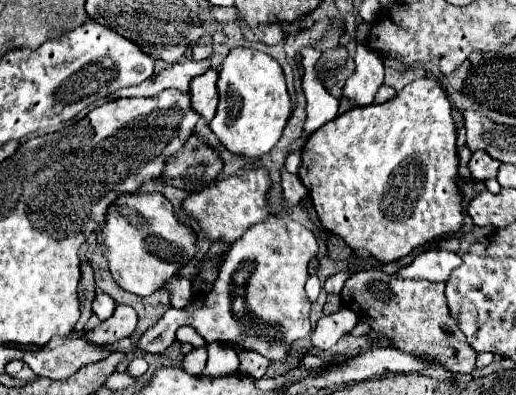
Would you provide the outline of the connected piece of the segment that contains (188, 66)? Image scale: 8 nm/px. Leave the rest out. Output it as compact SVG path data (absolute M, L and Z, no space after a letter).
M187 60L181 64L173 64L171 68L161 70L159 74L151 76L149 80L135 84L135 86L127 86L117 90L111 98L125 98L125 96L157 96L159 92L167 90L167 88L175 88L181 92L189 92L189 84L195 76L205 74L211 68L209 60Z

